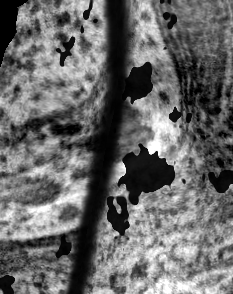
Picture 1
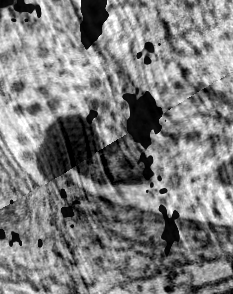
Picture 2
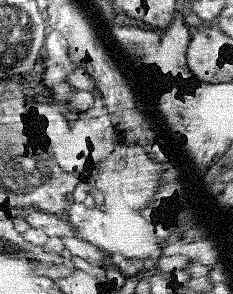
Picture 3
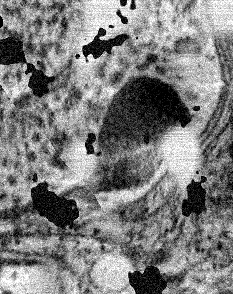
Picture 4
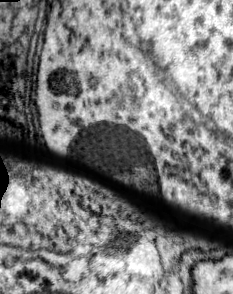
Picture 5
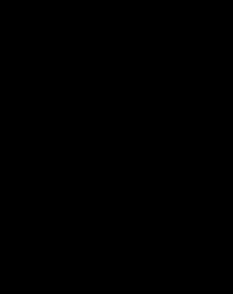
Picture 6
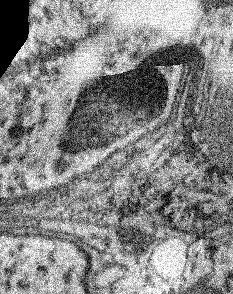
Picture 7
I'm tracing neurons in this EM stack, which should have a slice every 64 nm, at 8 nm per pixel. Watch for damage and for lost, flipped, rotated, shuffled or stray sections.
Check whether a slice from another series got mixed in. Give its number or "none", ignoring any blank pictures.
3

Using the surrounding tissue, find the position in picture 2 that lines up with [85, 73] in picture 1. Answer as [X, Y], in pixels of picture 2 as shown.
[148, 80]

